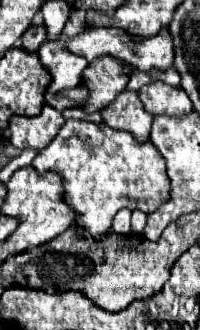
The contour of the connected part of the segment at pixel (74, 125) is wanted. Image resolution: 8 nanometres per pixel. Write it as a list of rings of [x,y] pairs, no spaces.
[[[67,120],[55,140],[33,160],[39,172],[55,170],[65,182],[65,202],[77,212],[77,226],[87,228],[93,238],[111,228],[111,220],[121,208],[153,212],[169,198],[169,178],[165,158],[151,140],[139,142],[131,132],[115,130],[105,122]]]

